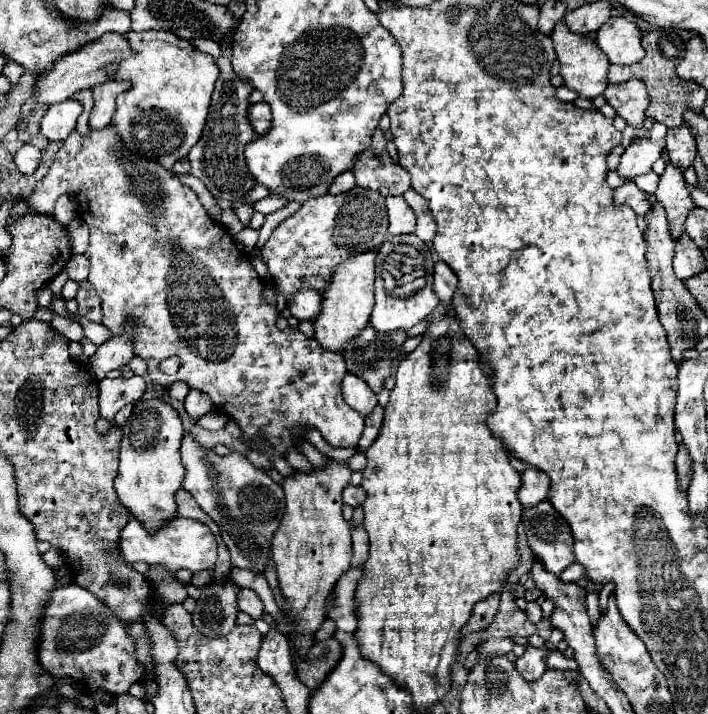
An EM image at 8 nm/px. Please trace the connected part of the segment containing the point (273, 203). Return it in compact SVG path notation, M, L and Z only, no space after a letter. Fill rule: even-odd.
M269 196L267 198L263 198L263 200L259 200L259 202L255 202L253 204L253 208L255 208L255 212L261 212L261 214L271 214L271 212L275 212L275 210L279 210L279 208L283 208L287 202L281 198L281 200L269 200Z

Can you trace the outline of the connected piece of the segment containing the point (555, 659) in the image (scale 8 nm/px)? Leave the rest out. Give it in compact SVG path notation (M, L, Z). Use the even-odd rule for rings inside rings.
M549 648L547 656L549 656L549 668L551 670L577 670L577 662L565 658L557 648L555 650Z

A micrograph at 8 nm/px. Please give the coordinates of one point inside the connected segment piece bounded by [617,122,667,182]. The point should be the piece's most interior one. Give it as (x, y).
(637, 159)

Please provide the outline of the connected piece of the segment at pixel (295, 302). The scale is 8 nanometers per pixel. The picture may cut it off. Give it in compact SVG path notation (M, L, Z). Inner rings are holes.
M301 290L289 302L289 310L299 322L303 322L303 320L315 322L315 316L319 316L321 304L323 304L323 294L321 292L317 292L317 290Z

